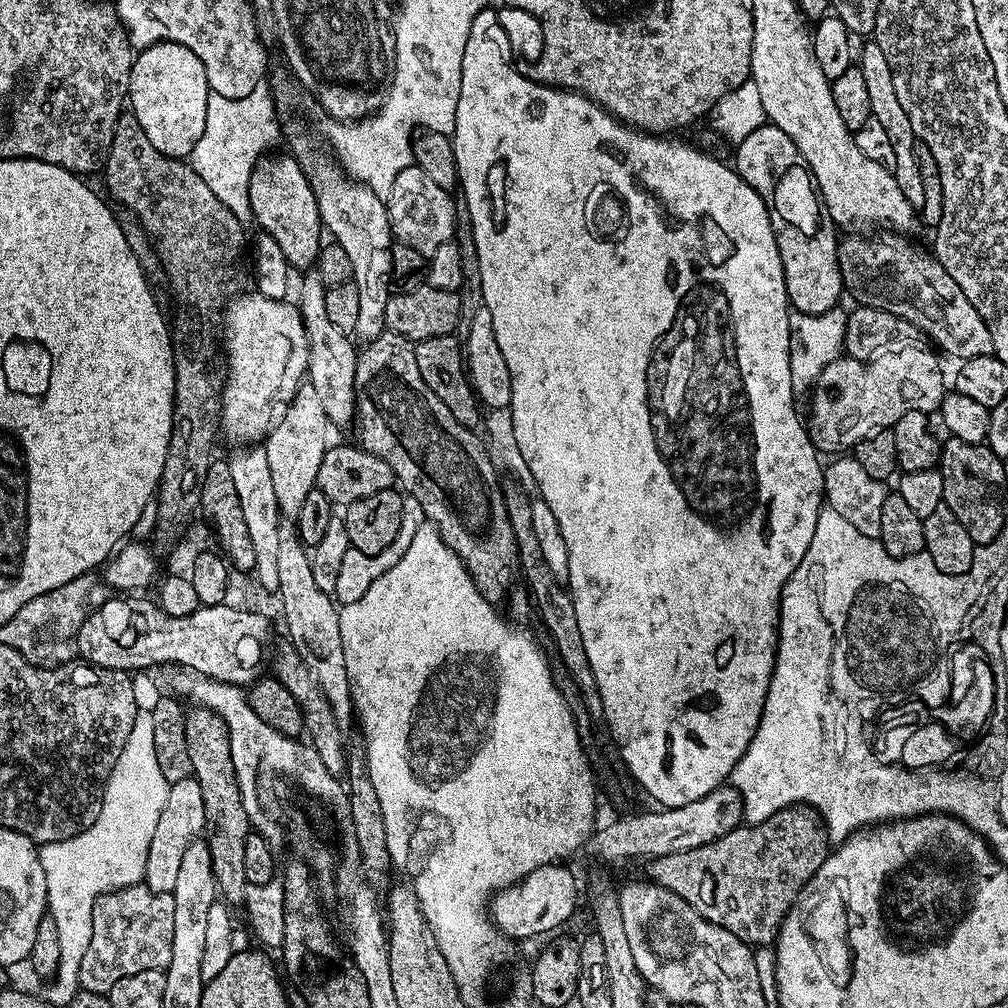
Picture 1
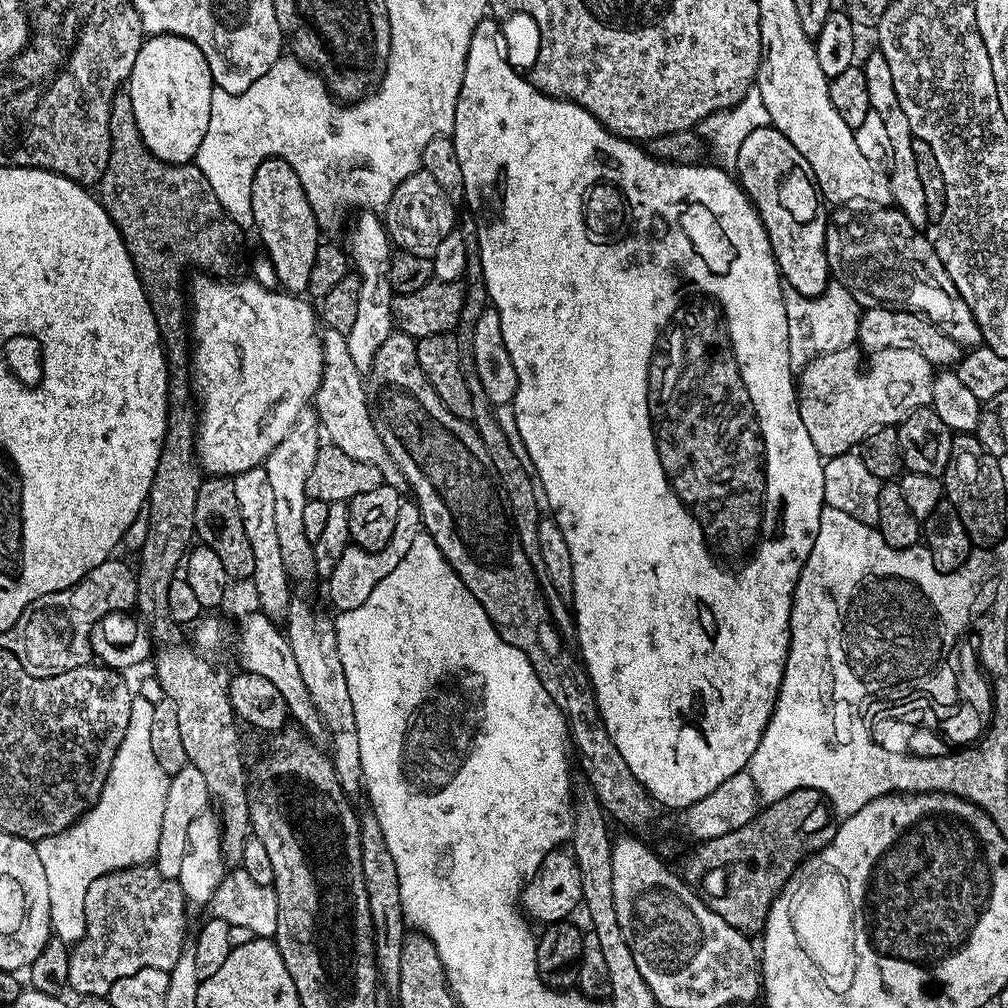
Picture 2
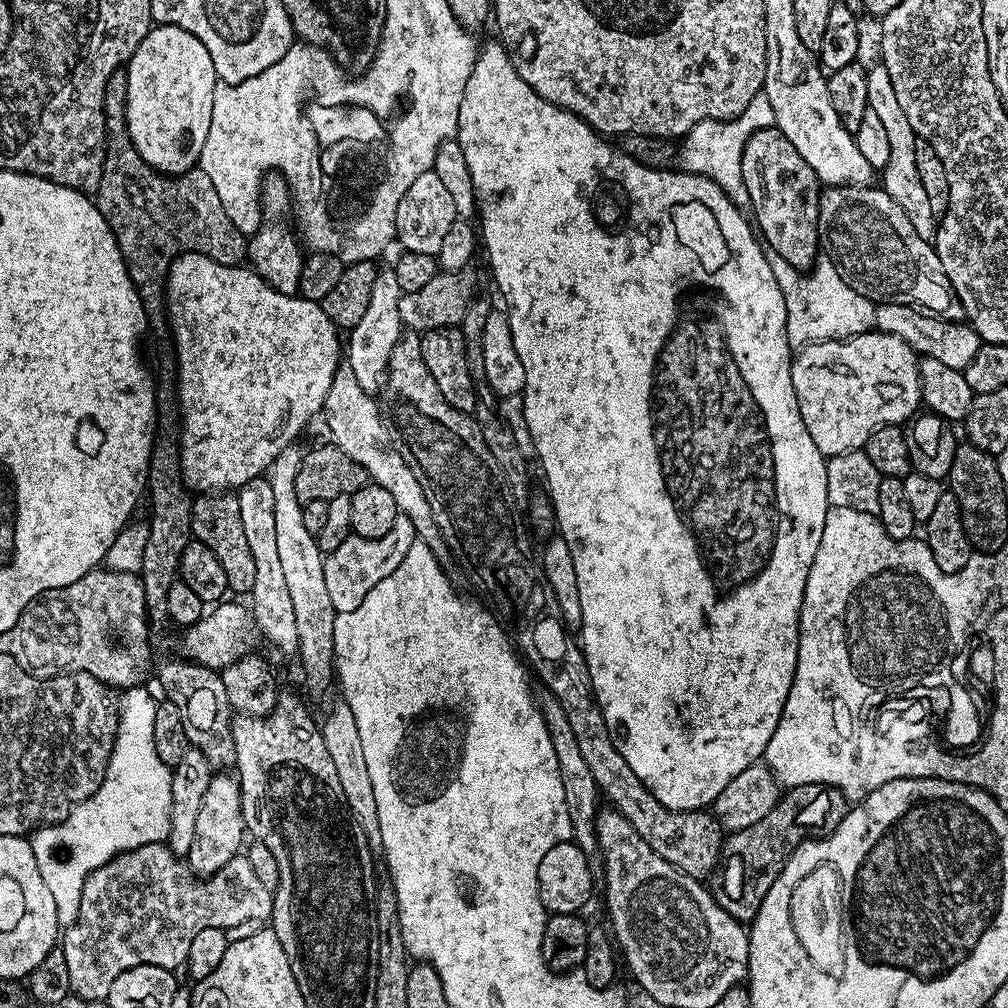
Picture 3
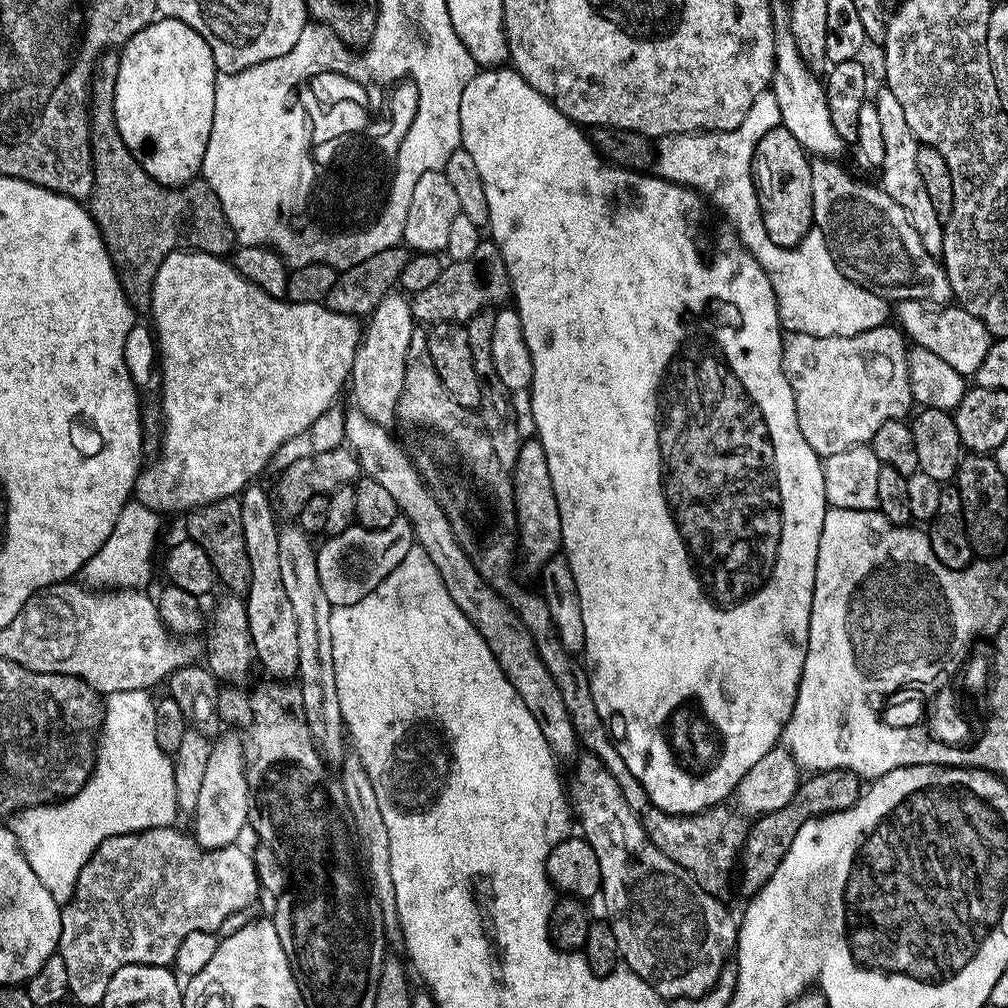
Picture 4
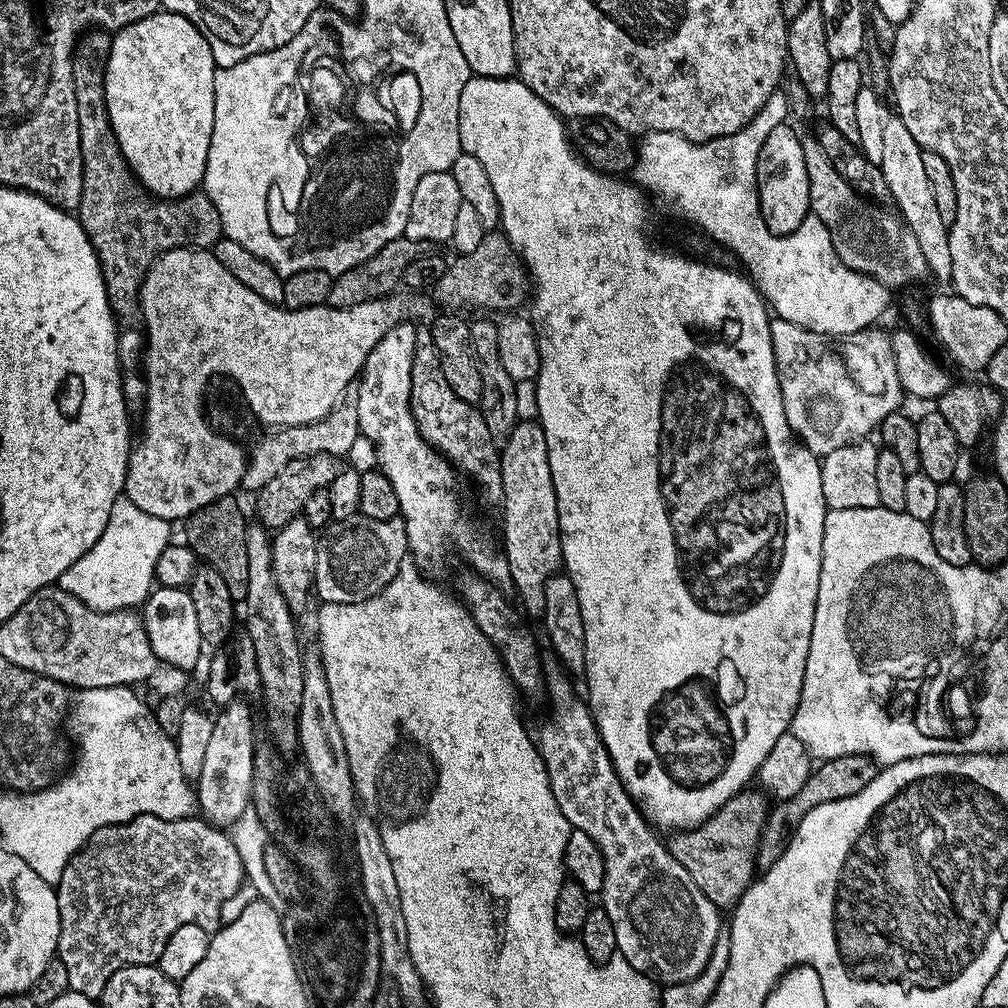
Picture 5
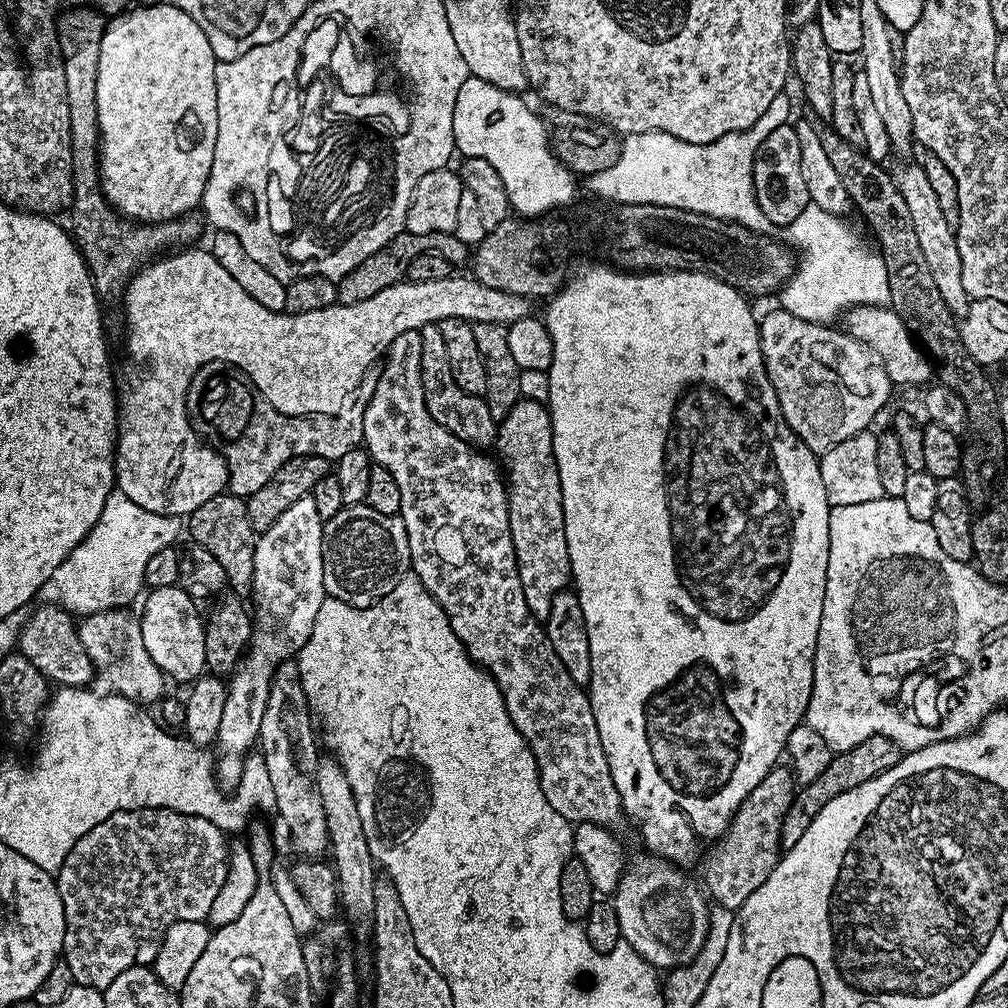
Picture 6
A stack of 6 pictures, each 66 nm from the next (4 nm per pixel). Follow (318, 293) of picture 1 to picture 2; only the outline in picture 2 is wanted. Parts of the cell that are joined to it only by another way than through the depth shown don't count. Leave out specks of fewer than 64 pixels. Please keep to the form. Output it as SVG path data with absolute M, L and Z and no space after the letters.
M324 328L320 341L324 351L324 365L320 385L314 397L314 404L316 403L314 411L320 421L323 435L335 448L342 450L342 454L350 454L350 458L358 458L358 462L370 462L370 466L378 466L378 470L384 476L385 484L403 489L404 475L390 458L372 421L368 409L366 380L362 370L354 366L354 358L350 358L347 335L333 328Z

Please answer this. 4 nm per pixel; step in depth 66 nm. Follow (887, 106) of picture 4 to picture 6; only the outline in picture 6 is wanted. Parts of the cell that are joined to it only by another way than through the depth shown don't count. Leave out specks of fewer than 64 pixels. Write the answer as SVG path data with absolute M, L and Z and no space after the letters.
M919 163L902 165L900 169L895 169L894 177L898 190L902 192L903 198L906 198L911 221L914 222L915 235L922 246L926 263L930 266L931 278L934 278L947 308L956 314L963 313L970 303L970 297L966 294L966 286L962 284L962 257L958 254L955 227L946 222L946 217L942 215L938 197L934 195L934 190Z

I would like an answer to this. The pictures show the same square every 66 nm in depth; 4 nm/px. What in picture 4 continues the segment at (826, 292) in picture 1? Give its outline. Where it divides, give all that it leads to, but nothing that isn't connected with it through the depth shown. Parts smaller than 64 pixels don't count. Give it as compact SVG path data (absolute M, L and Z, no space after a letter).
M783 126L762 134L752 156L752 179L756 182L758 206L770 242L783 248L795 248L807 232L813 231L812 191L810 170L812 165L804 147Z

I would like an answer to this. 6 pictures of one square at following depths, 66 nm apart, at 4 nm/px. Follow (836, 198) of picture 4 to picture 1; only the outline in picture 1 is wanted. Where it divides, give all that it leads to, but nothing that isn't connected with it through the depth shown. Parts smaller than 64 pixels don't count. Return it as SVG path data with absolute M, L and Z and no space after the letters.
M888 235L892 236L884 236L881 240L841 239L839 241L838 266L842 270L845 293L849 297L852 295L857 305L886 310L890 314L906 318L923 335L925 332L933 340L931 341L933 345L940 344L941 353L949 352L950 355L957 356L957 361L963 362L970 358L993 355L994 342L990 338L990 330L986 322L982 322L982 314L974 310L966 294L962 294L958 282L950 278L950 274L941 266L935 255L931 251L923 252L922 249L915 248L910 241L904 240L908 238L903 235Z

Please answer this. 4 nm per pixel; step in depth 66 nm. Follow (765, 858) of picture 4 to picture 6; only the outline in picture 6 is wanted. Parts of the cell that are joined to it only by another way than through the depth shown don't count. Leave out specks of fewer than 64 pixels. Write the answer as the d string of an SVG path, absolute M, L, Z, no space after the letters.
M874 734L865 740L858 740L849 752L836 752L832 761L814 778L814 782L803 785L797 791L796 797L792 799L790 810L786 810L786 818L782 828L782 844L785 849L790 849L806 834L806 826L810 826L812 817L830 802L830 798L838 798L846 790L854 790L854 786L862 786L862 782L870 782L880 772L885 772L892 764L897 764L902 755L901 749L895 747L892 741L887 740L885 736Z

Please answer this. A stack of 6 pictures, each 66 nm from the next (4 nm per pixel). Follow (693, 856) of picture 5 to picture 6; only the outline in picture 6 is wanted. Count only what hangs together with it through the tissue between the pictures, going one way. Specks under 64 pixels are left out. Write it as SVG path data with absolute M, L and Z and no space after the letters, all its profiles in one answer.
M787 767L784 768L772 768L770 774L766 774L766 778L762 778L762 782L754 786L754 790L750 790L723 836L707 849L703 857L703 887L717 905L733 910L741 908L746 898L750 898L750 894L754 894L754 890L758 890L758 886L762 886L766 878L770 878L780 861L786 810L790 810L792 799L798 791L795 775Z

